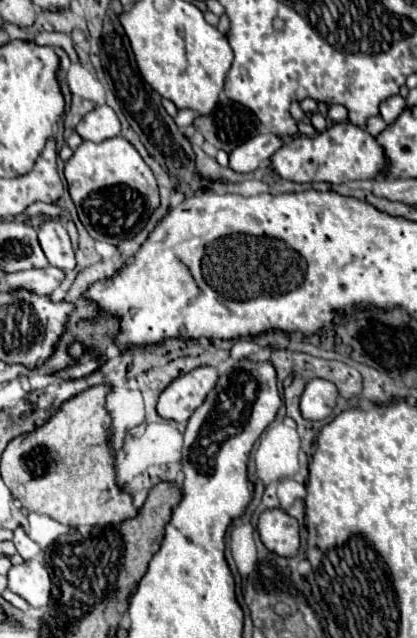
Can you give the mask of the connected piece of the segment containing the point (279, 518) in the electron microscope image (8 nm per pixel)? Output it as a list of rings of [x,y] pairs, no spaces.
[[[282,508],[264,510],[258,520],[258,532],[264,546],[278,556],[296,556],[300,548],[298,520]]]

